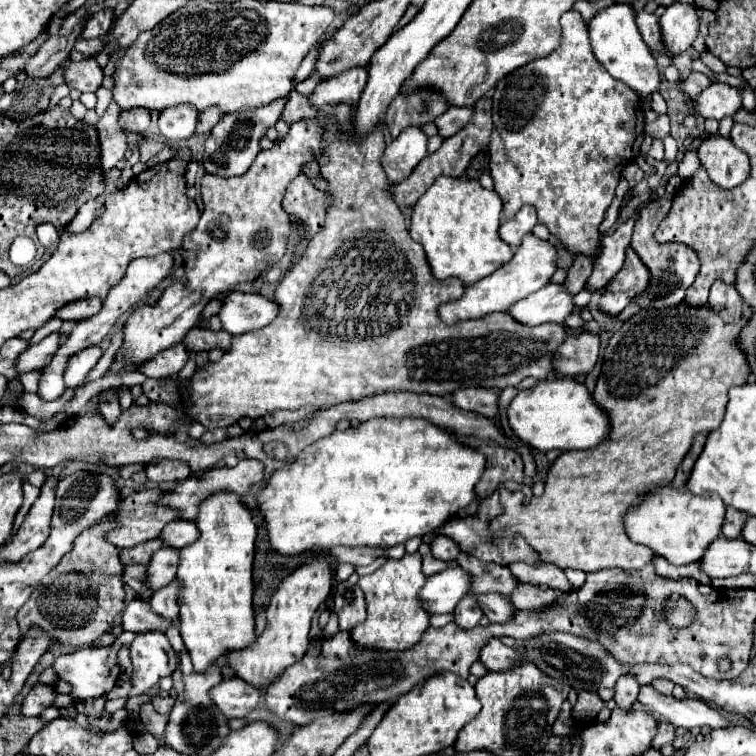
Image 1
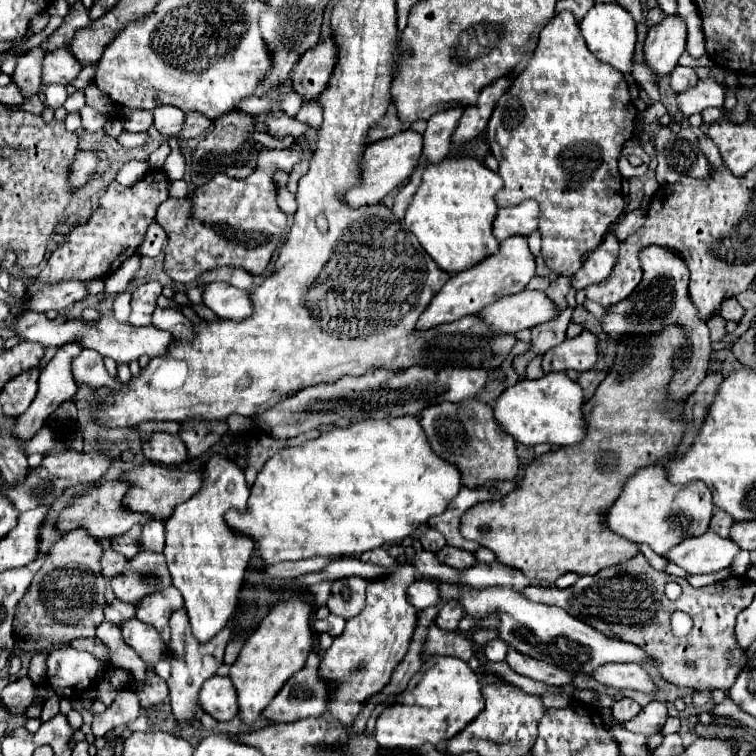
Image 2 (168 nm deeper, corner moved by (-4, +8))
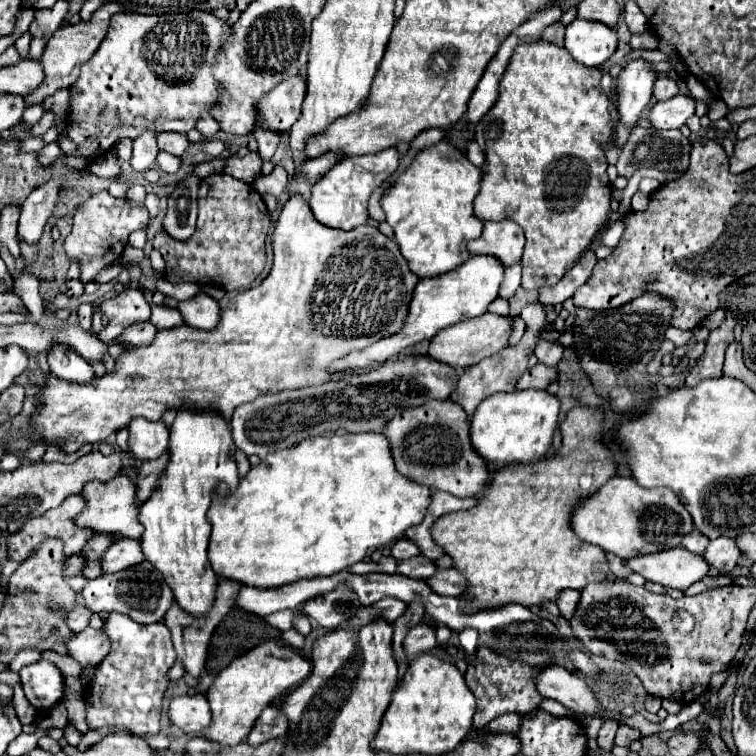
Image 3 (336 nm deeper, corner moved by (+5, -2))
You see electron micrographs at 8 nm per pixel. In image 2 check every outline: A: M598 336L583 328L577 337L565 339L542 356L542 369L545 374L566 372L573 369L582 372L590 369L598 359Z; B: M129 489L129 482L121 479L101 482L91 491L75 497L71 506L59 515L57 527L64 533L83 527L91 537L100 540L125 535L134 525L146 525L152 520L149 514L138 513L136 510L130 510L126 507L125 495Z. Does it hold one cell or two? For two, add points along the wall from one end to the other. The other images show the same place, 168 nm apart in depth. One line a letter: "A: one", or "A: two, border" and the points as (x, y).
A: one
B: one

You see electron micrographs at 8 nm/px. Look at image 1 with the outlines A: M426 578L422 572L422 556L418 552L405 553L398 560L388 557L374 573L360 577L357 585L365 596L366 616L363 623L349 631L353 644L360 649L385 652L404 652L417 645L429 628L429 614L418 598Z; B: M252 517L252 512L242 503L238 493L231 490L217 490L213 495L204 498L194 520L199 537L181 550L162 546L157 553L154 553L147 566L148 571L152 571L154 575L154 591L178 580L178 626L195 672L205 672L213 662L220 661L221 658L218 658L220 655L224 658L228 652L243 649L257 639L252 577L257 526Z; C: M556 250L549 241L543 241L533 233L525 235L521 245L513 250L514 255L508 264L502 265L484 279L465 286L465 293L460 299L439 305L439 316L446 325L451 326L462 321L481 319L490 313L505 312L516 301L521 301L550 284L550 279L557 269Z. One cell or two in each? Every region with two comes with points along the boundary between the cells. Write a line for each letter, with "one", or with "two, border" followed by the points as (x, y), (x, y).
A: one
B: two, border (179, 550), (177, 568), (175, 570), (176, 579)
C: one

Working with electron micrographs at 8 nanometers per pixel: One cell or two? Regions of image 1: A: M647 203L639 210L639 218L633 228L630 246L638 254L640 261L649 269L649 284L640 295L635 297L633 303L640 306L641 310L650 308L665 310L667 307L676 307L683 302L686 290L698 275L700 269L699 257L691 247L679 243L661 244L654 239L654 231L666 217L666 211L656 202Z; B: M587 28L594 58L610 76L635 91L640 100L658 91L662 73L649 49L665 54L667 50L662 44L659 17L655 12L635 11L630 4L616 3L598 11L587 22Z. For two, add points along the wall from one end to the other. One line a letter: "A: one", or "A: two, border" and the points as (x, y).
A: one
B: two, border (635, 11), (635, 25), (641, 38), (649, 48)

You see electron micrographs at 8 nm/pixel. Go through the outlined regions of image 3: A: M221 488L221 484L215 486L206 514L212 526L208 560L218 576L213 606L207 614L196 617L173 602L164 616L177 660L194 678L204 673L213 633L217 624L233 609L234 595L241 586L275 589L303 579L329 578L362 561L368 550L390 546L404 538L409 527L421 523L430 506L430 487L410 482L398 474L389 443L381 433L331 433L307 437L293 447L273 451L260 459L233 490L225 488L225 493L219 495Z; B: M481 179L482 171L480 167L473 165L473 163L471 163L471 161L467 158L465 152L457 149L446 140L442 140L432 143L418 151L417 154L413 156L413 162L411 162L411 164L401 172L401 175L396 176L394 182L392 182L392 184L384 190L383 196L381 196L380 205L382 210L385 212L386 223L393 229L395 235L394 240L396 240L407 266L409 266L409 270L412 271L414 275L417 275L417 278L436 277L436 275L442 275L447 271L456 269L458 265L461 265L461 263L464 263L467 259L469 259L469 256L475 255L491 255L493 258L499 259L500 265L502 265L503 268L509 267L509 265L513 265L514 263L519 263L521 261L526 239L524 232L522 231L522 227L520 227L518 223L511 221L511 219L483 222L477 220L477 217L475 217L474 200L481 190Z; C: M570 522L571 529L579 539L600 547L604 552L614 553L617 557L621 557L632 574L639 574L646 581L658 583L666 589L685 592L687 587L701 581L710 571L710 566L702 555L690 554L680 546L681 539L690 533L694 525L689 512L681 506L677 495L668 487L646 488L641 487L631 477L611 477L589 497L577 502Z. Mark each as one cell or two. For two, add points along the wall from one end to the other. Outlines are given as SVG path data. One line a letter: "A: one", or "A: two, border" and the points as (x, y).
A: two, border (218, 577), (225, 576), (238, 581), (242, 585)
B: two, border (484, 222), (480, 234), (466, 243), (465, 248), (470, 255)
C: two, border (679, 546), (657, 552), (629, 555), (624, 560)

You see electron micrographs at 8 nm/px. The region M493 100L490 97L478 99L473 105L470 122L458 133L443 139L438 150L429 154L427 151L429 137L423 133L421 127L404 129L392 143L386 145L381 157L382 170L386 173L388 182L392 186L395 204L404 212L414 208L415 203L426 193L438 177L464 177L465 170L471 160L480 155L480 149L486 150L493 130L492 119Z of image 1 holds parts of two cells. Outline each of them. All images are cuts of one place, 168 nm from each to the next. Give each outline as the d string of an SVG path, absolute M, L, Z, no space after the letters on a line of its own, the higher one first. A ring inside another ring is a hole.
M490 97L478 99L473 105L473 114L470 122L458 131L458 133L452 135L452 137L443 139L440 148L434 151L434 153L428 154L427 157L424 157L406 180L392 186L392 195L399 209L408 212L411 208L414 208L418 199L426 193L426 190L431 187L432 183L434 183L438 177L464 177L465 170L471 160L482 153L482 151L478 151L480 151L480 149L483 149L483 151L486 150L487 145L489 145L493 130L492 109L493 100L490 100Z
M410 127L386 145L381 165L391 186L406 180L418 163L427 157L428 139L421 127Z

